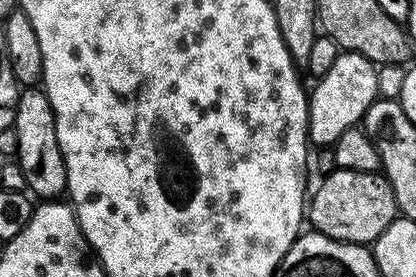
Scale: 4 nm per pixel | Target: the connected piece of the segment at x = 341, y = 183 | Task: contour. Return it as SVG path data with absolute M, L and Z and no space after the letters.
M333 168L331 172L332 174L317 187L316 194L313 197L311 194L310 200L307 202L306 217L310 225L312 221L311 228L336 241L345 241L351 245L371 246L398 217L394 191L390 187L388 178L376 171L363 173L357 169Z

